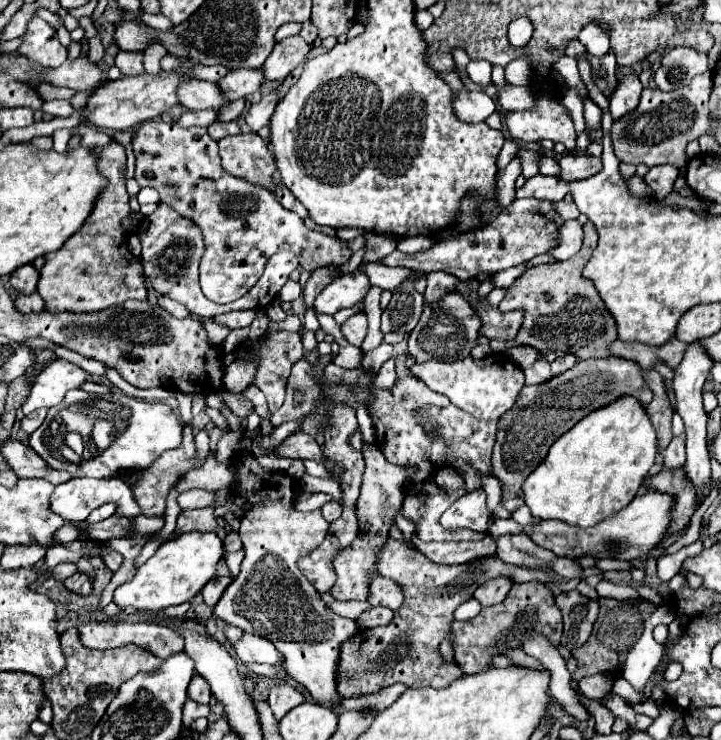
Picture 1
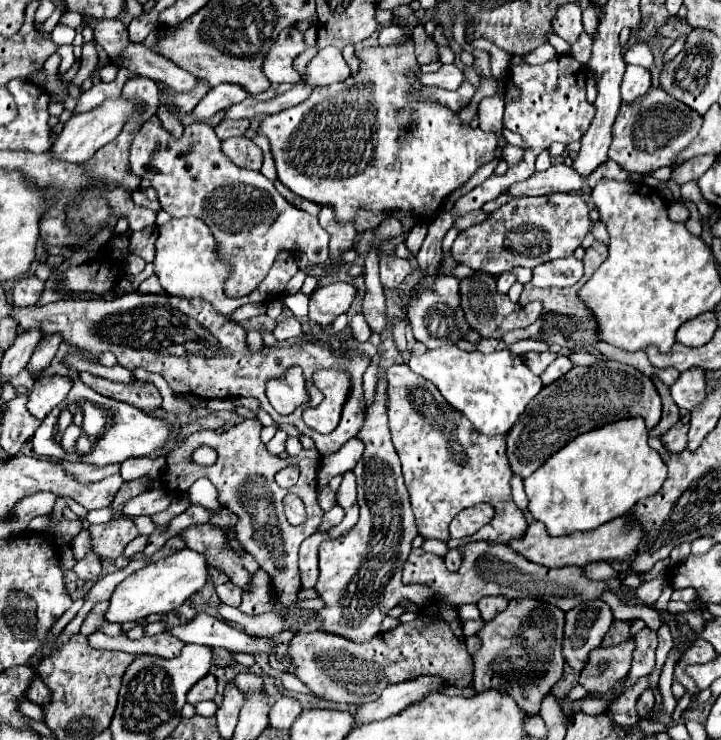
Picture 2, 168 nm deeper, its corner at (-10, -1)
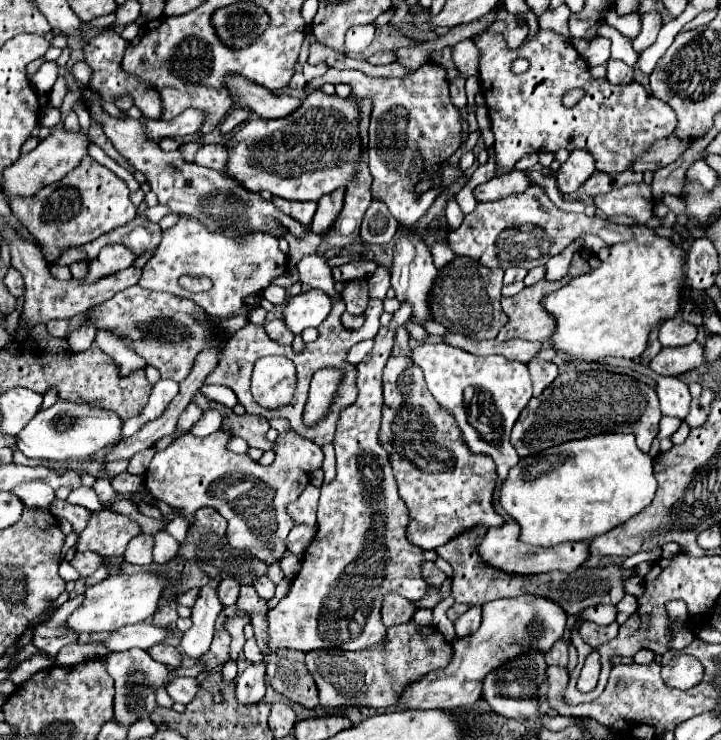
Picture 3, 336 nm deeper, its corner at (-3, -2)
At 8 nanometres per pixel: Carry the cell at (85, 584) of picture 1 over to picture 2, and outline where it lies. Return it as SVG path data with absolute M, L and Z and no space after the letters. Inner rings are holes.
M88 554L86 558L82 558L82 560L78 560L76 564L74 564L74 572L78 574L78 578L82 578L84 582L92 582L92 580L96 580L98 576L100 576L100 570L102 570L102 566L100 566L100 558L96 558L96 554Z

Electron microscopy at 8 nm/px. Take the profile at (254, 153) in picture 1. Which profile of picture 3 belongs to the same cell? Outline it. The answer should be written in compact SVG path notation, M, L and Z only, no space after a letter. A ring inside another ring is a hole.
M203 145L197 153L195 153L195 161L201 167L209 167L209 169L217 169L221 171L225 167L225 147L223 145Z

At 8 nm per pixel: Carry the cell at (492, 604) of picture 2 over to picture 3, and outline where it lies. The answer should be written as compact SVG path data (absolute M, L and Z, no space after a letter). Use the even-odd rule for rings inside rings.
M473 605L467 613L463 613L463 615L455 621L457 637L463 639L463 637L475 633L475 631L479 629L479 623L481 623L481 607L479 607L479 605Z

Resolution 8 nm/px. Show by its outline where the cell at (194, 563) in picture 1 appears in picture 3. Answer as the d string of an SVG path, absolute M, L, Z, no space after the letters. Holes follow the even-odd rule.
M149 571L137 575L107 575L103 581L87 587L83 603L67 619L67 629L73 633L113 633L119 627L147 621L157 611L163 585L165 579Z

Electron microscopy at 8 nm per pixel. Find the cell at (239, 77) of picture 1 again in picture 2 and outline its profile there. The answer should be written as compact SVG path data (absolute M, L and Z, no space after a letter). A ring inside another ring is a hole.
M218 84L214 86L194 108L194 116L198 120L208 120L212 118L216 112L226 110L232 104L238 104L242 100L248 98L248 92L238 86L238 84Z

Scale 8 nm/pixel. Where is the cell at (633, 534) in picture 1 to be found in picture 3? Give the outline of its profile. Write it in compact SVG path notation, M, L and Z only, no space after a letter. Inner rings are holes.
M509 519L501 527L489 527L481 543L475 545L481 563L493 569L505 571L509 575L539 575L539 573L549 573L553 569L565 571L565 573L575 571L589 557L589 551L587 551L589 543L561 543L561 547L543 549L543 547L529 547L527 543L521 543L517 539L517 533L519 533L517 523Z

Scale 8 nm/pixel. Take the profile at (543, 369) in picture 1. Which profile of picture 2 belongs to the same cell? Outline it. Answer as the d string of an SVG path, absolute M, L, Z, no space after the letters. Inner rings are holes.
M528 352L528 354L524 354L522 358L524 358L524 362L528 364L528 368L530 368L536 376L540 376L540 374L558 358L558 354L552 354L552 352L542 352L542 354Z

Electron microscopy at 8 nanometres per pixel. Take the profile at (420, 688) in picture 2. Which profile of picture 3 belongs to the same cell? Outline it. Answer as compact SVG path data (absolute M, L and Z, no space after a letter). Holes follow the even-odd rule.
M521 595L521 597L513 597L513 599L495 599L495 601L485 603L481 609L483 609L483 621L481 621L479 631L475 635L465 637L465 639L455 639L455 643L453 643L455 655L453 655L451 663L445 669L435 671L433 675L425 675L425 679L409 685L405 695L401 695L401 699L399 699L401 705L407 705L409 709L453 709L453 707L463 709L463 707L471 707L481 699L483 679L487 677L487 673L497 669L501 663L515 659L515 657L507 657L507 651L515 651L517 655L523 655L529 651L549 651L551 645L563 637L565 625L567 625L567 613L563 611L563 607L559 607L551 599L537 597L537 595Z

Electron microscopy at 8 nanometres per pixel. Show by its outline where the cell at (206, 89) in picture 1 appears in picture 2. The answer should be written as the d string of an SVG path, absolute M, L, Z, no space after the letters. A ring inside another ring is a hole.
M84 16L84 22L88 22L90 26L92 26L92 32L94 32L94 42L96 44L100 44L104 50L106 50L106 54L110 56L110 60L118 66L118 68L126 68L126 70L130 70L130 72L136 72L136 74L140 74L140 76L148 76L148 78L152 78L152 80L156 80L156 82L164 82L164 84L168 84L174 92L178 92L178 94L188 94L188 92L192 92L196 86L198 86L198 78L194 76L194 74L188 74L186 70L182 70L182 68L178 68L174 62L170 62L168 58L164 58L164 56L160 56L160 54L154 54L152 50L148 50L144 44L136 44L136 42L130 42L130 38L128 38L128 30L126 30L126 26L118 20L118 18L114 18L114 20L96 20L96 18L88 18L88 16Z

